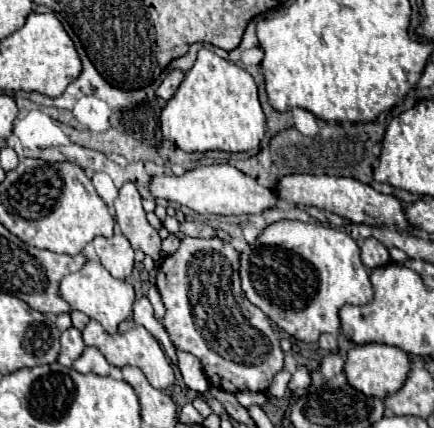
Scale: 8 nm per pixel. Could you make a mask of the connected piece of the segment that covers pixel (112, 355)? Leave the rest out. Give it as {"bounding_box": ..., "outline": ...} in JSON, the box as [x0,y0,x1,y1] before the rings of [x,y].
{"bounding_box":[83,320,175,390],"outline":[[[91,320],[91,322],[85,326],[85,330],[83,330],[83,340],[85,340],[87,346],[99,348],[101,354],[107,358],[107,362],[109,362],[111,366],[123,368],[123,366],[129,364],[129,366],[141,368],[143,374],[147,376],[147,380],[151,382],[151,386],[157,388],[157,390],[165,390],[165,388],[173,386],[173,382],[175,382],[175,374],[173,374],[171,362],[169,362],[167,356],[163,354],[159,342],[157,342],[143,326],[135,324],[133,320],[121,322],[121,324],[119,324],[119,332],[117,332],[115,336],[107,334],[99,322]]]}

